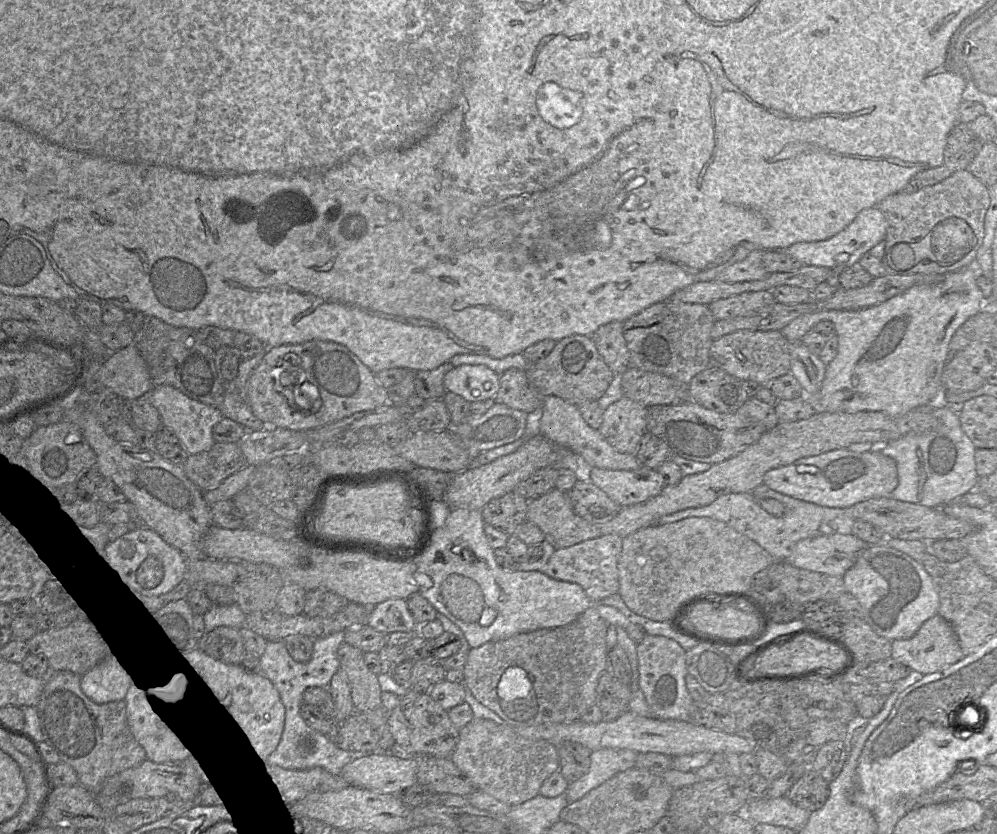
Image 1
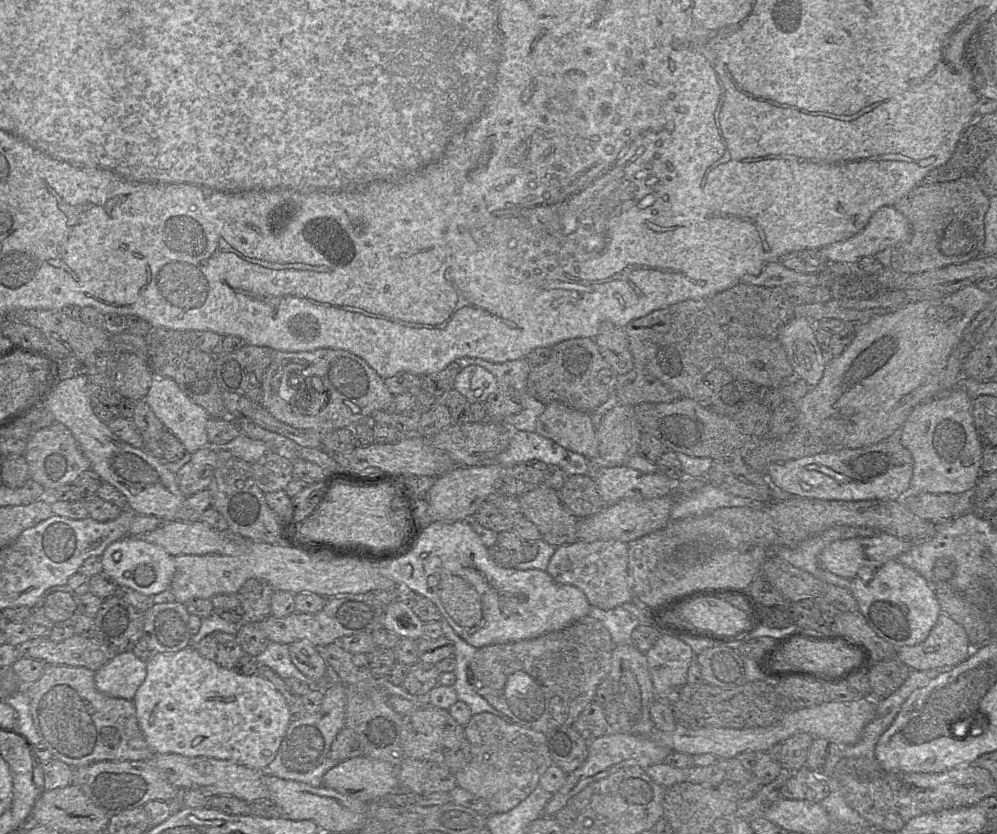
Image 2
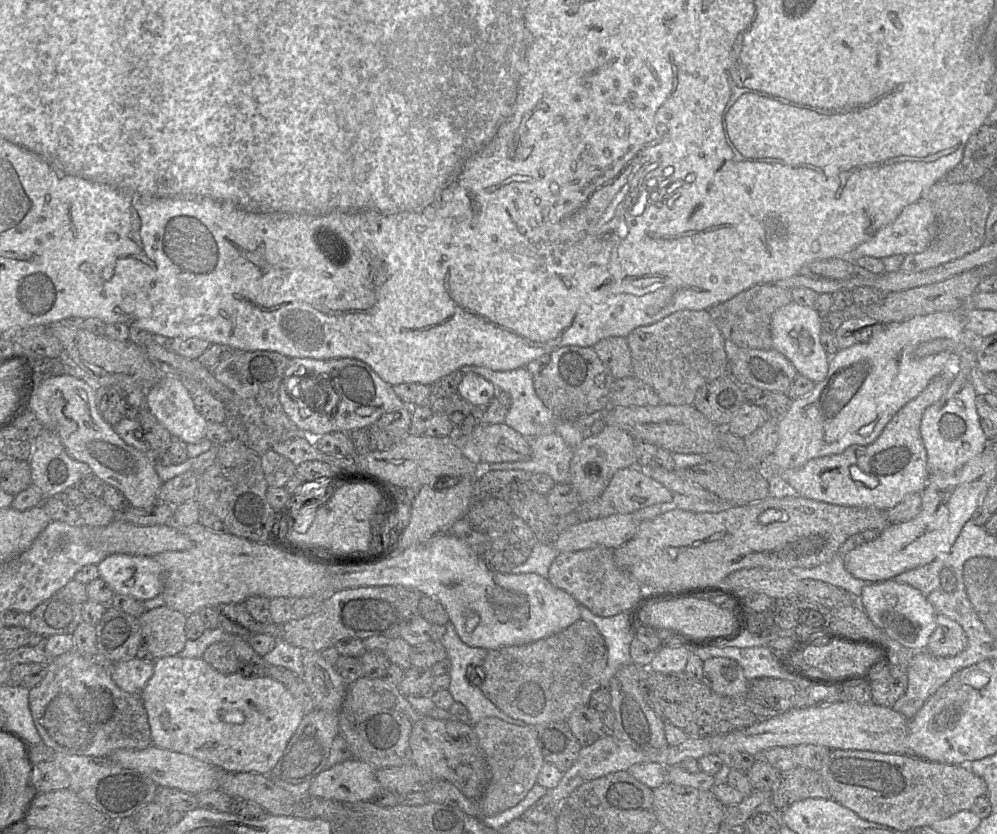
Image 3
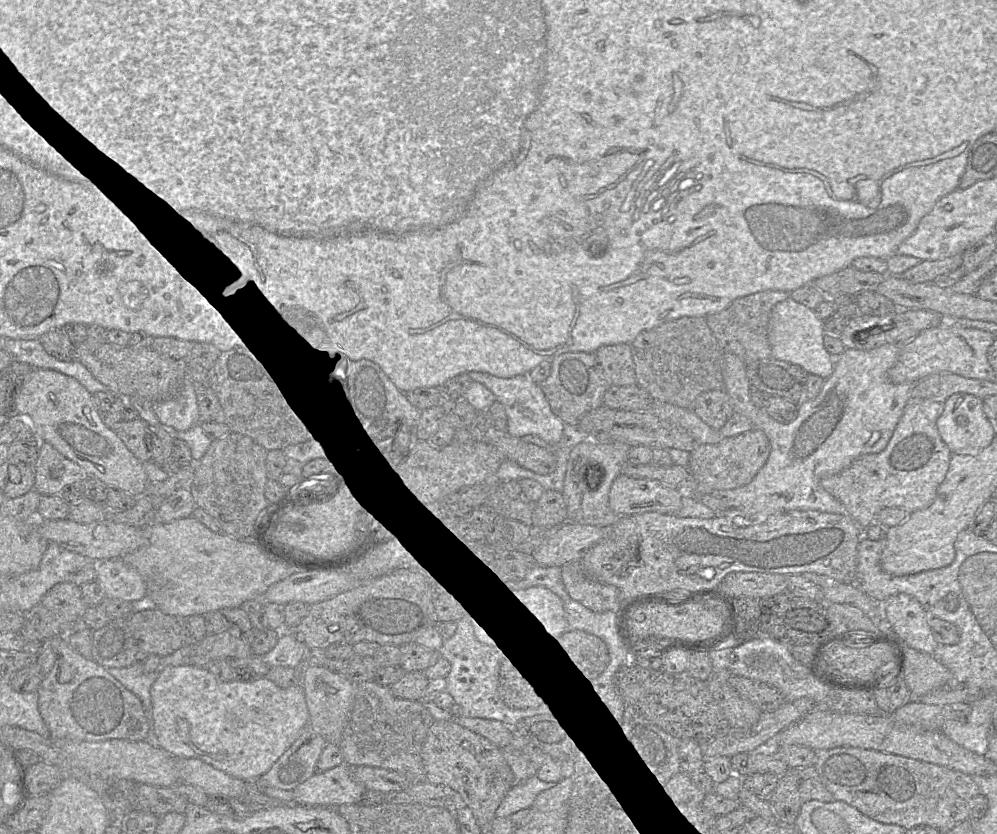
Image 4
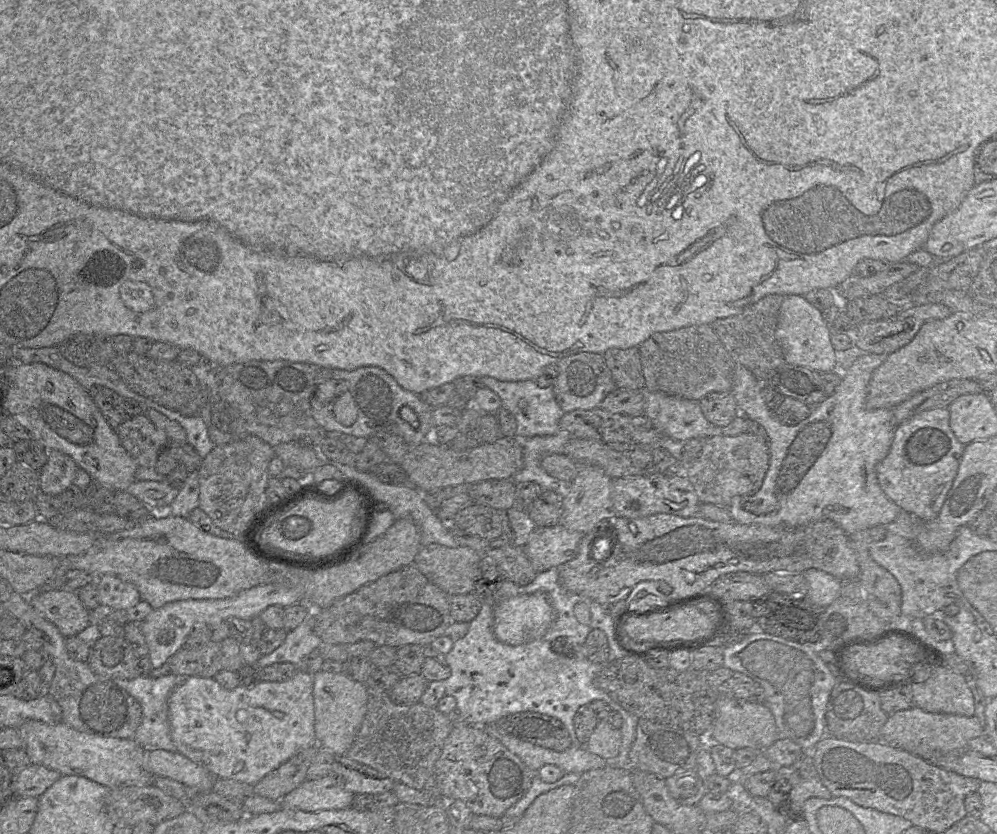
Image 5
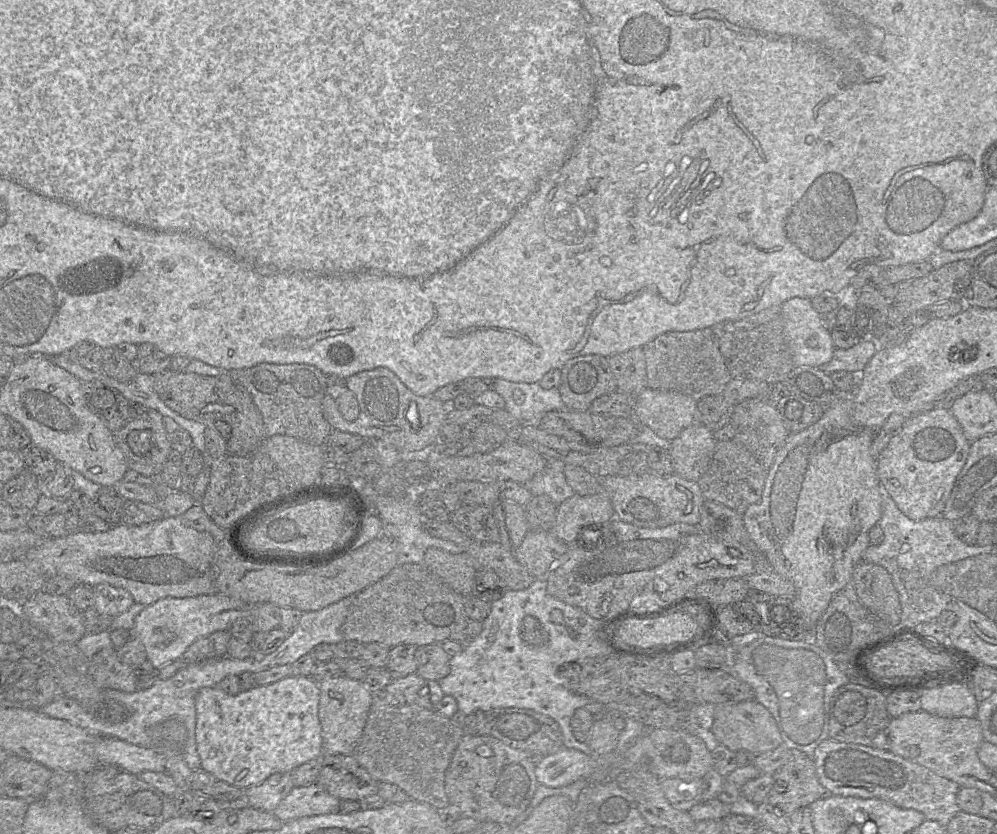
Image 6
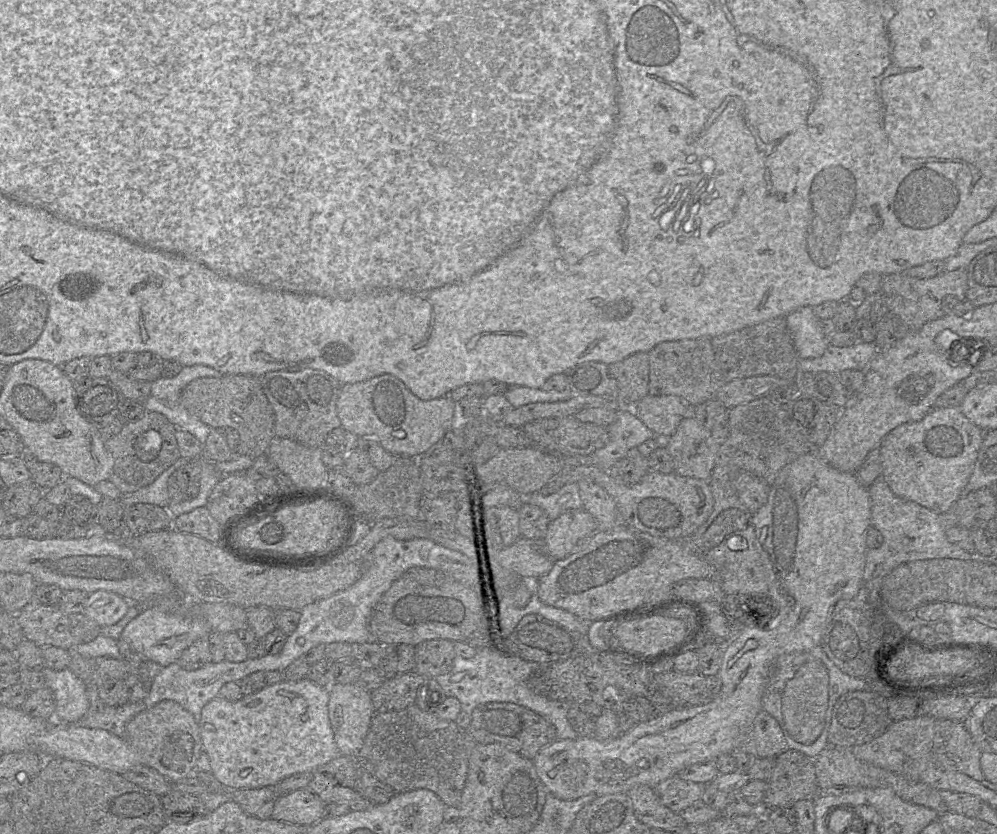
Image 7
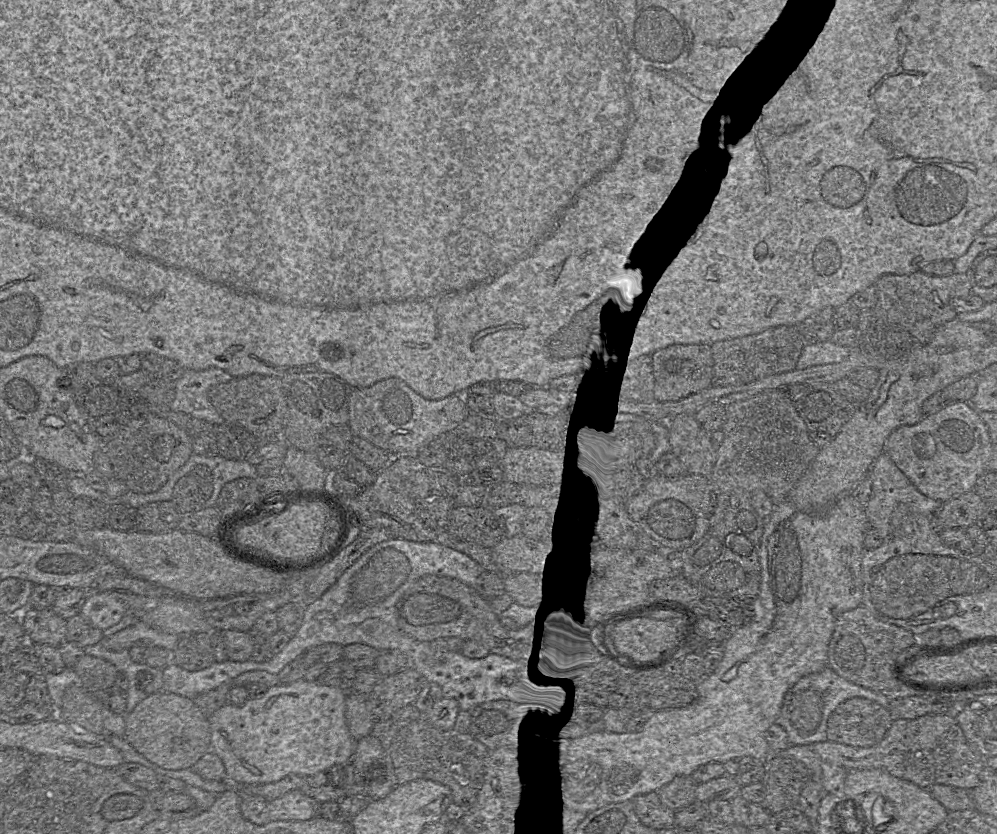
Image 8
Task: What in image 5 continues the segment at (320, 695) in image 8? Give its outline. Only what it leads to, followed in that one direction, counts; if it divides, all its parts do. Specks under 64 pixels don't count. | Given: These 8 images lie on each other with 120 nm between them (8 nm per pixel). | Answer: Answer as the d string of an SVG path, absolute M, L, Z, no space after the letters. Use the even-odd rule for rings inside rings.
M297 669L284 681L257 681L227 690L214 678L190 676L168 698L171 738L177 752L201 765L216 778L255 785L300 751L316 745L313 674Z

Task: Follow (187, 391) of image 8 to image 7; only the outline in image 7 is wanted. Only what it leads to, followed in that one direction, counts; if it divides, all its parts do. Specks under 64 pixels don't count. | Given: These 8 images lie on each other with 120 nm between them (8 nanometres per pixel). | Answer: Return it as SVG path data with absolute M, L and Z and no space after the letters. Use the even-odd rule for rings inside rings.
M207 365L184 366L182 370L174 377L161 376L155 381L153 381L151 383L151 393L142 403L146 411L155 411L162 413L178 429L190 432L202 444L204 444L211 430L219 430L219 429L212 429L208 425L201 422L200 420L191 416L182 407L180 403L180 394L181 391L184 389L184 387L192 380L198 378L205 378L205 377L221 377L223 375L231 375L231 374L222 374L216 369L213 369L212 367L209 367Z

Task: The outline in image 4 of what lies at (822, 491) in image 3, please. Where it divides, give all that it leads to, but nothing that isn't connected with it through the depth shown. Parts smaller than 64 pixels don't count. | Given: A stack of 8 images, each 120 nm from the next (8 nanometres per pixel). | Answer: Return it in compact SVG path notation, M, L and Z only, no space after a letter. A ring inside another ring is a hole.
M911 399L883 451L863 455L842 472L821 480L822 487L842 503L863 530L884 508L902 508L911 514L928 508L935 500L952 455L936 427L945 401Z

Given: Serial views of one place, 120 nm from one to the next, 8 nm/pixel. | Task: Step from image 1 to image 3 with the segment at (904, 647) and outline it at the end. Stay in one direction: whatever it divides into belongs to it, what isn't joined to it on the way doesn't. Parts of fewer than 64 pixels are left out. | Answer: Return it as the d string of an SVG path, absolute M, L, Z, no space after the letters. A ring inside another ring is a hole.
M937 614L936 629L930 636L925 651L937 657L953 657L961 653L967 643L967 635L959 623Z

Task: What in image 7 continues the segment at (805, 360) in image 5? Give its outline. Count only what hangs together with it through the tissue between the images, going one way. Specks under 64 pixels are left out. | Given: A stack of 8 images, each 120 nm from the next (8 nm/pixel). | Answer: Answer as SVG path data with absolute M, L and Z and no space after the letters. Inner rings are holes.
M802 307L786 316L786 323L800 359L817 358L829 345L822 332L820 319L811 307Z

